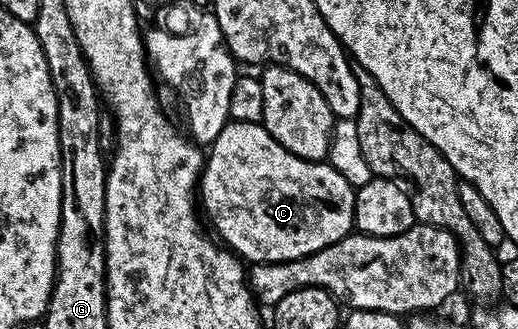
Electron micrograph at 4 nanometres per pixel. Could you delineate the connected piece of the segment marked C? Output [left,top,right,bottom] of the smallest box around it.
[200,121,355,265]

